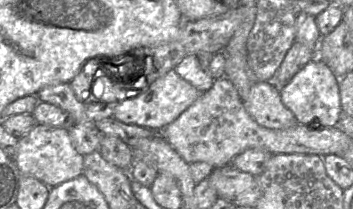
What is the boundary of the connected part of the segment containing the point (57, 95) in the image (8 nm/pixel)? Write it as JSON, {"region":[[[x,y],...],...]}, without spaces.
{"region":[[[69,83],[46,86],[37,93],[37,97],[40,101],[53,104],[69,113],[75,124],[95,124],[86,115],[85,103],[76,97]]]}

